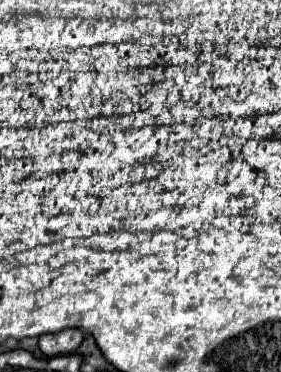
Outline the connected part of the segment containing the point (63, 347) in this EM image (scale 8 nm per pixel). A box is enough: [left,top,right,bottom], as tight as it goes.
[39,328,83,356]

